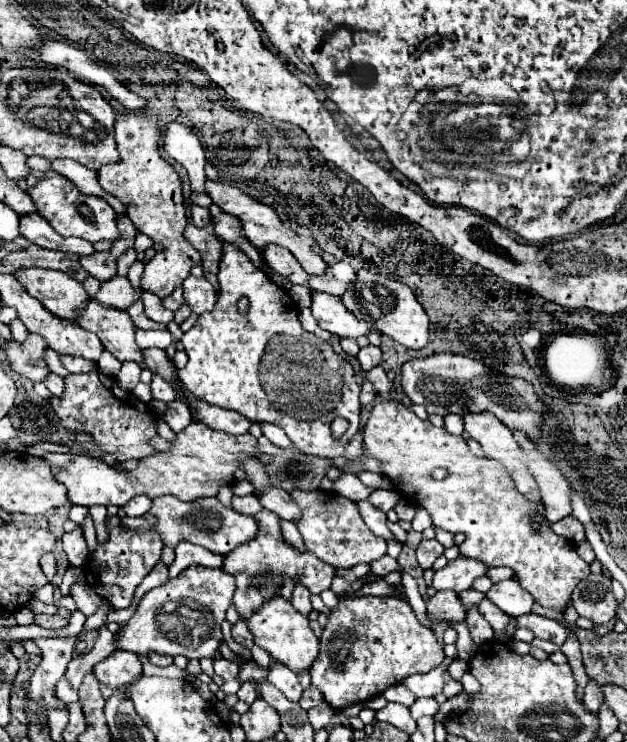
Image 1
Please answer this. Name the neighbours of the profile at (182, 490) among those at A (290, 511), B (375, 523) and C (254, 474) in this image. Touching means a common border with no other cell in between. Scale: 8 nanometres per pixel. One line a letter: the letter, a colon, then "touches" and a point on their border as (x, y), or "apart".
A: apart
B: apart
C: touches (246, 456)

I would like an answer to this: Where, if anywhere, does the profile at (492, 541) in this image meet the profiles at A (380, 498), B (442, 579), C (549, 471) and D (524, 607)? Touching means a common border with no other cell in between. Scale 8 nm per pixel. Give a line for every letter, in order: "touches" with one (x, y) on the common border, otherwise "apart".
A: touches (398, 493)
B: touches (475, 559)
C: touches (544, 508)
D: touches (526, 590)

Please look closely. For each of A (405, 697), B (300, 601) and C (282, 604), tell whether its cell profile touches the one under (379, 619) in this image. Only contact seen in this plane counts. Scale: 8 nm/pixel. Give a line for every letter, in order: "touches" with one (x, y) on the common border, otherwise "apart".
A: touches (392, 685)
B: apart
C: touches (316, 655)

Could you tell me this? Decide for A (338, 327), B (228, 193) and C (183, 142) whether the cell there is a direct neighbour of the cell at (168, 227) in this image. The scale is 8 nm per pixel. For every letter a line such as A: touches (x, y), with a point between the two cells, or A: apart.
A: apart
B: apart
C: touches (161, 143)

